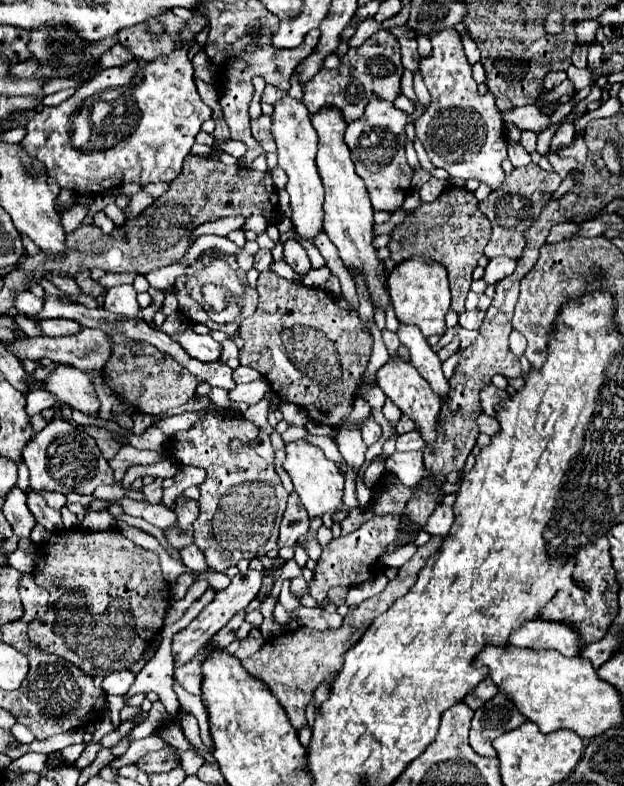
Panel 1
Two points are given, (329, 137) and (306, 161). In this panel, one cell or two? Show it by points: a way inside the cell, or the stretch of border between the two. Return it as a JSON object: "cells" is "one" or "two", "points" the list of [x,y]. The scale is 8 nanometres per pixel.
{"cells":"two","points":[[311,113],[310,120],[312,126],[319,136],[316,166],[325,190],[325,202],[323,205],[325,233]]}

